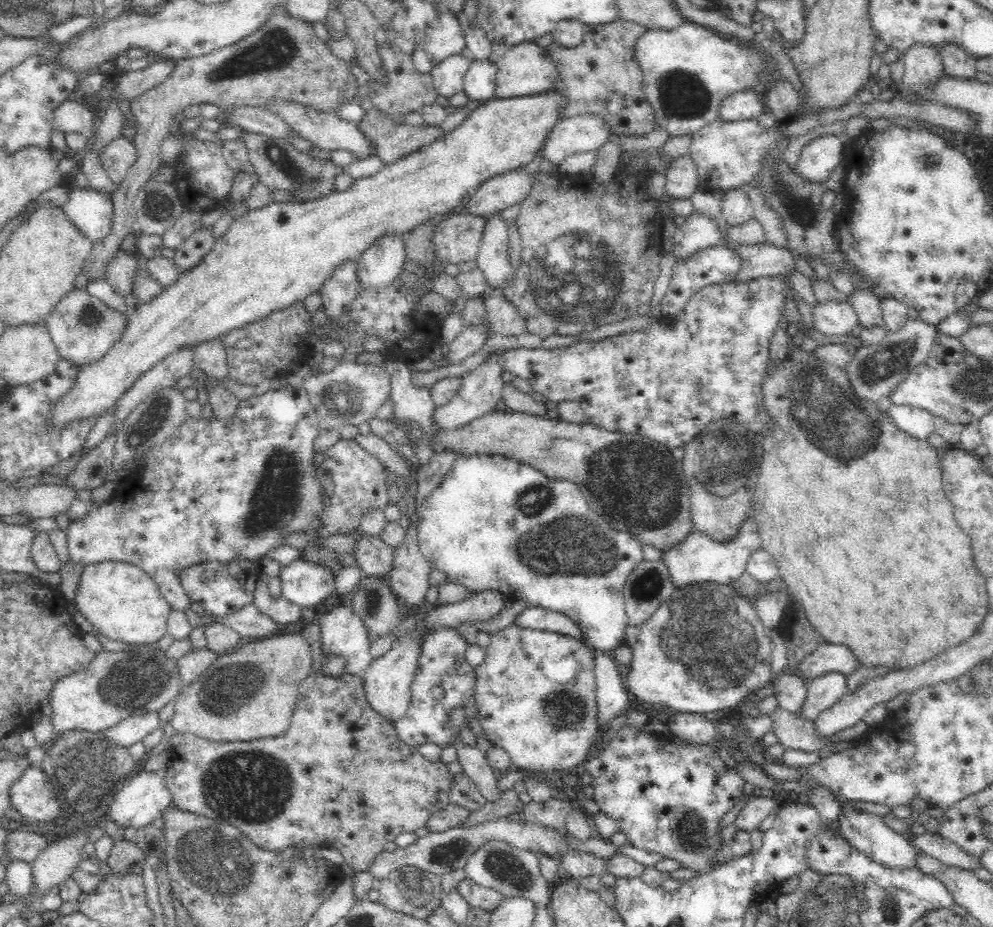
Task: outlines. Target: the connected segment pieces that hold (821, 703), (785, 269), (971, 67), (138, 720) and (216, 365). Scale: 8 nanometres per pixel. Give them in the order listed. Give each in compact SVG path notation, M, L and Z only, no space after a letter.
M831 673L806 682L805 698L797 713L791 715L802 718L802 721L814 723L824 710L828 710L844 693L849 692L846 677Z
M766 242L734 245L731 250L742 261L742 266L734 273L733 282L748 282L768 275L788 275L790 270L796 269L791 251L769 246Z
M944 41L937 50L941 56L945 72L952 77L974 79L977 73L976 57L954 41Z
M150 711L141 715L126 718L117 726L104 731L116 745L130 748L163 726L158 711Z
M225 335L198 344L194 352L194 368L201 369L208 376L223 381L228 375L228 361L226 347L224 347Z

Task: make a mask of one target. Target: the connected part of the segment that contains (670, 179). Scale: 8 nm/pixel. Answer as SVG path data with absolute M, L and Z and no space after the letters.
M690 154L674 159L666 170L666 195L670 199L690 198L700 187L696 167Z

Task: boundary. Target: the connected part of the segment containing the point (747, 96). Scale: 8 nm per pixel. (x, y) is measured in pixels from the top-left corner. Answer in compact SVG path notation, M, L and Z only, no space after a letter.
M753 89L735 92L724 98L720 108L720 119L728 122L758 119L765 114L765 105L760 94Z

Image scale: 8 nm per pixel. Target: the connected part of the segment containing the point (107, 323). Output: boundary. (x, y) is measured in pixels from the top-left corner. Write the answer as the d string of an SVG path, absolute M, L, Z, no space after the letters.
M85 288L68 292L44 320L59 356L77 366L104 358L122 336L127 322L128 316L120 315L100 299L88 295Z

